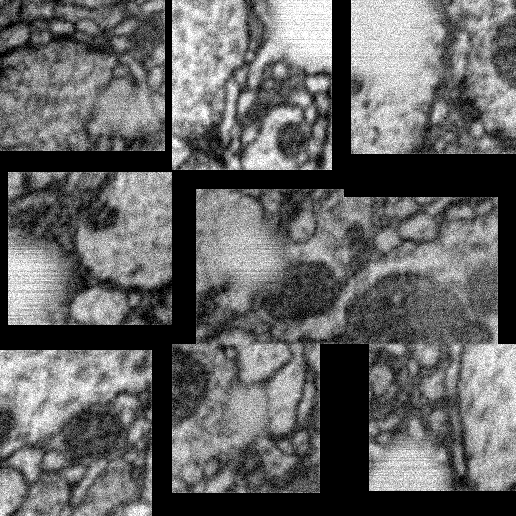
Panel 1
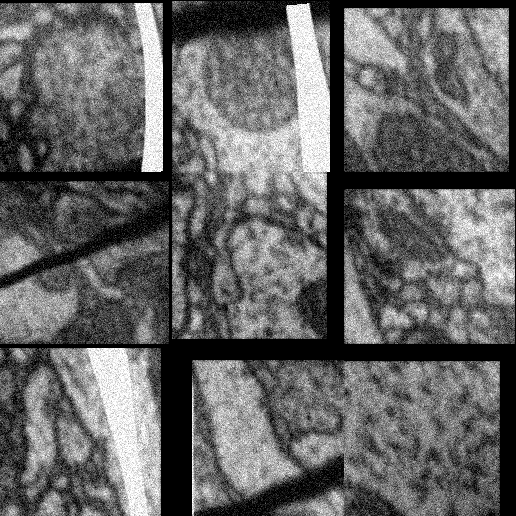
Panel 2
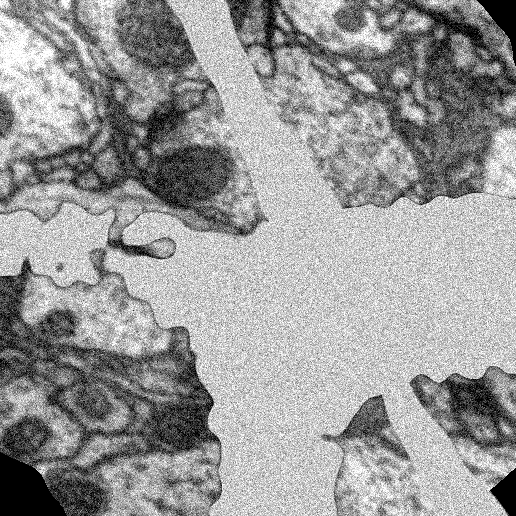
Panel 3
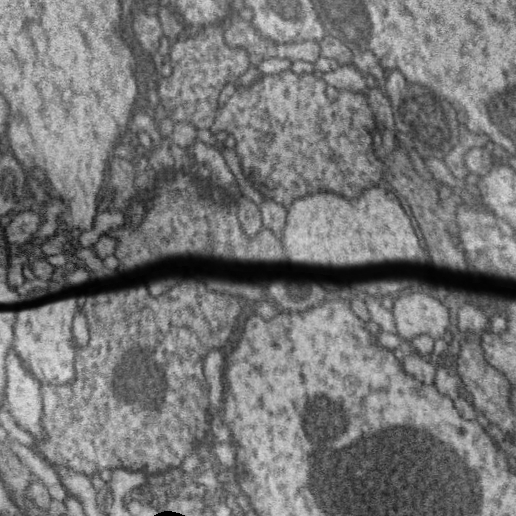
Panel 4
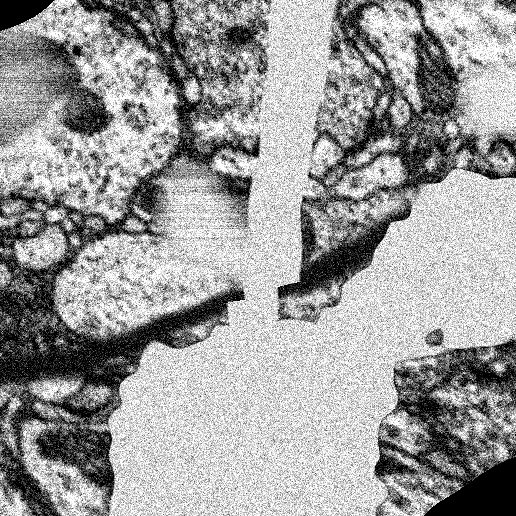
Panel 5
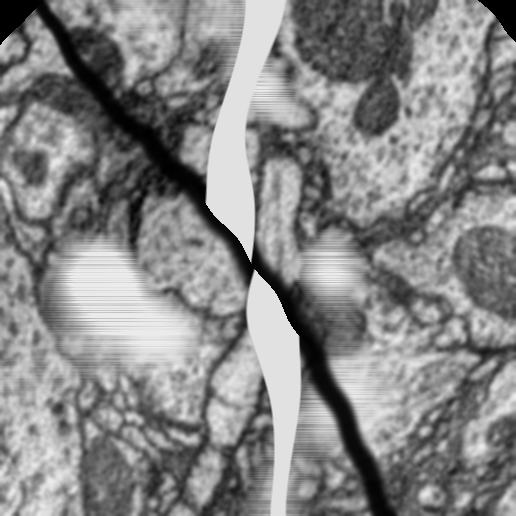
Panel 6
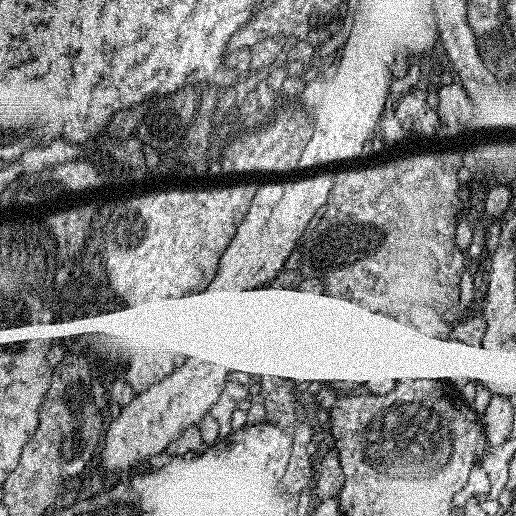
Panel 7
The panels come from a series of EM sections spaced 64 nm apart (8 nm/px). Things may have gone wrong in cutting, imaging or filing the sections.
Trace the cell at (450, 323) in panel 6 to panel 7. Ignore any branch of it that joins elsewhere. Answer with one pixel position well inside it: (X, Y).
(428, 324)

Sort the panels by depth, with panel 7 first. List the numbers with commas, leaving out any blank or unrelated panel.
7, 2, 3, 6, 1, 4, 5

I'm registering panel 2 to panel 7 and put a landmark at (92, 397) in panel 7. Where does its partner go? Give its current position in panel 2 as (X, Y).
(426, 36)

